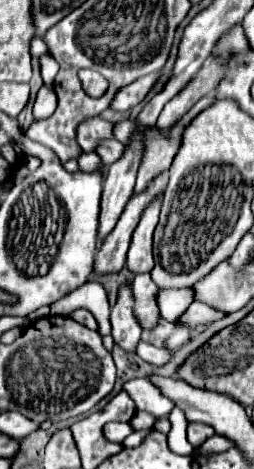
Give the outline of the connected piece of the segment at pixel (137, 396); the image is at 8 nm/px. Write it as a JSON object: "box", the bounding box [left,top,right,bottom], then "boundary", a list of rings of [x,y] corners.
{"box":[122,378,174,418],"boundary":[[[146,378],[128,380],[126,386],[122,386],[122,390],[130,392],[130,398],[134,400],[138,410],[150,412],[156,418],[168,416],[170,410],[174,408],[174,402],[168,400],[166,396],[162,396],[160,390],[156,390],[156,386],[152,386],[152,382]]]}

